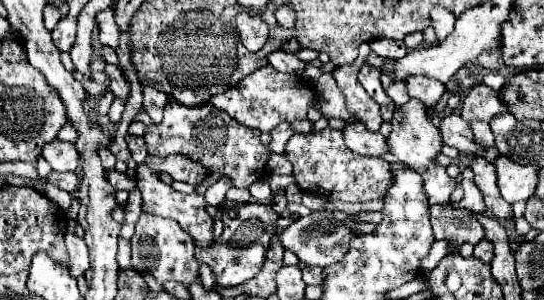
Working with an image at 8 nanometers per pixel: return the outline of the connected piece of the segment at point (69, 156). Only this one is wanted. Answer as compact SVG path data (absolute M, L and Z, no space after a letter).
M50 141L42 149L42 157L50 163L54 171L76 171L80 167L80 157L72 143Z

